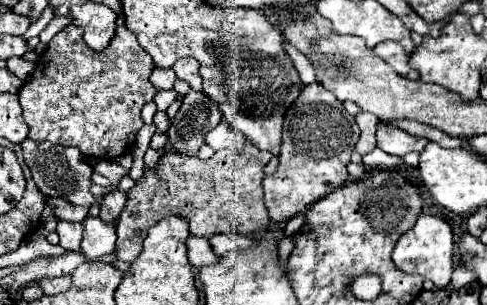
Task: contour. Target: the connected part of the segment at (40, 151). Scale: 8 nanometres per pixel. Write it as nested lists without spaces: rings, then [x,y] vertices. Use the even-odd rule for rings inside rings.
[[[25,138],[21,142],[21,148],[23,148],[25,164],[29,166],[29,170],[33,174],[35,186],[47,198],[61,196],[71,204],[79,204],[79,206],[87,206],[87,208],[95,202],[93,194],[89,192],[89,188],[91,188],[89,178],[93,174],[93,168],[83,160],[83,154],[77,148],[57,146],[57,144],[51,144],[51,142],[33,142],[29,138]]]

